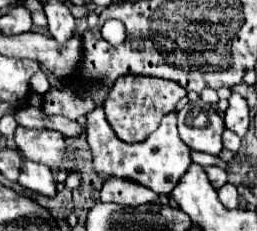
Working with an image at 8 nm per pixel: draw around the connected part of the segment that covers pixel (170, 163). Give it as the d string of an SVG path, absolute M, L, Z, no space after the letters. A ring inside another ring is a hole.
M102 107L94 109L86 121L86 139L90 143L92 155L94 155L94 169L102 175L118 175L118 177L130 177L132 181L138 181L146 187L150 187L154 193L170 193L174 185L178 183L178 177L186 173L190 167L190 149L186 149L184 141L178 137L176 129L176 113L170 111L162 117L162 123L156 129L156 135L150 135L148 139L140 143L126 143L116 137L116 133L110 129Z

